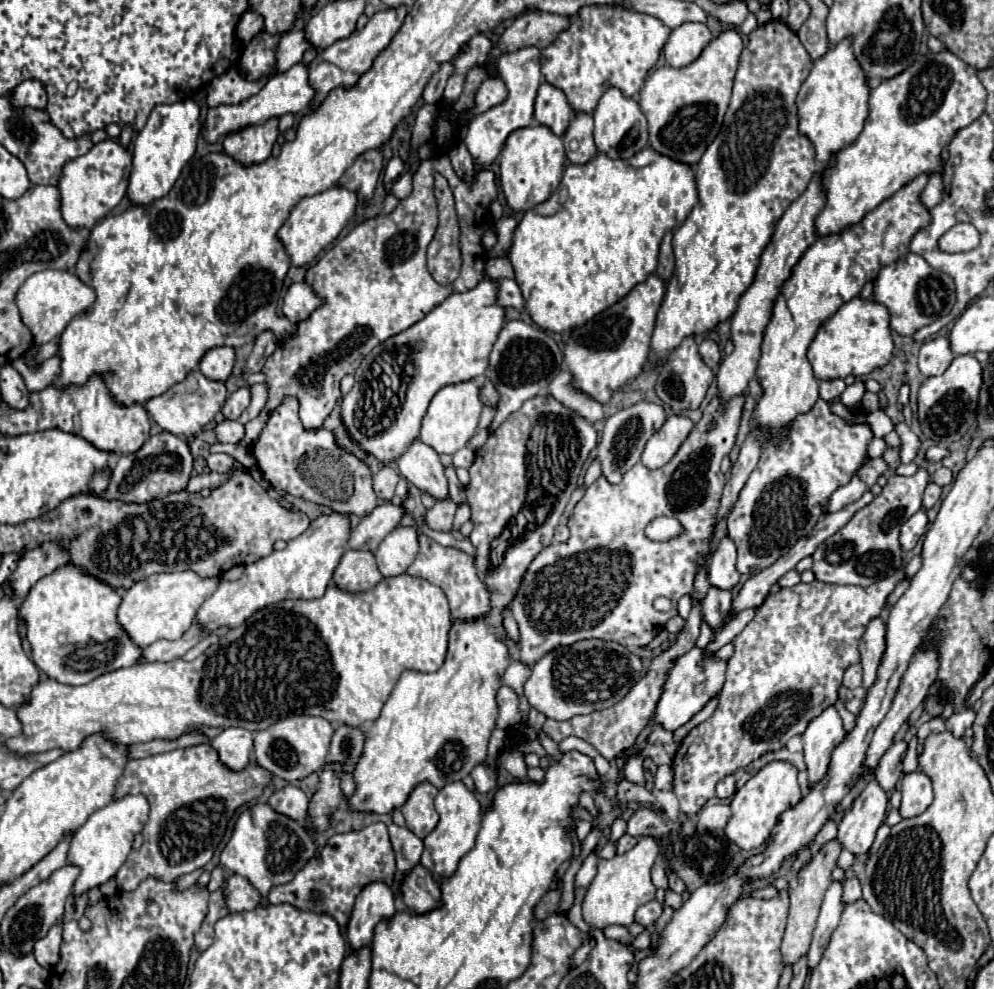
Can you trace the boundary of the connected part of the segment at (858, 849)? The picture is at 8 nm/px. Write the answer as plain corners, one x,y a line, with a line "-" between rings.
872,780
864,792
856,798
852,808
844,814
838,826
838,840
842,848
858,854
866,854
876,838
876,830
886,818
888,796
886,792

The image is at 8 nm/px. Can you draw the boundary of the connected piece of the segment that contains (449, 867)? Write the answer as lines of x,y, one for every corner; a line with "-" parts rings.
450,782
434,798
436,810
440,814
438,826
424,838
424,852
420,858
420,864
424,864
432,876
450,876
456,870
456,864
460,858
474,848
476,834
480,830
480,820
482,820
482,808
472,790
464,786
464,782

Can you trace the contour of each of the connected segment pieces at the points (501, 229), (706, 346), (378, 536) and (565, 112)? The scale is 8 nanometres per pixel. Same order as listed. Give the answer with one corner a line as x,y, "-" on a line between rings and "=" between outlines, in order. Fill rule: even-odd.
502,216
496,222
496,232
498,232
498,244
492,248
492,256
500,256
510,250
512,246
512,234
516,230
516,218
514,216
=
706,338
702,344
700,344
700,356
702,360
712,368
712,370
718,370
718,364
720,364
720,348
718,344
712,340
712,338
=
384,502
378,504
368,516
364,516
360,520
360,524
352,530
350,536
350,548
364,548
364,550
376,550
380,540
384,540
384,536
388,532
392,532
400,520
408,514
408,510
404,506
396,506
392,502
=
542,82
534,104
534,118
562,136
564,128
568,128
568,120
572,118
572,108
566,94
550,82

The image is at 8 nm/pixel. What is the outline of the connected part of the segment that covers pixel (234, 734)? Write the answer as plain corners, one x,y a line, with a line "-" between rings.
230,726
212,740
212,746
218,750
220,760
228,764
228,768
240,770
246,768
252,756
252,740
254,734
250,730

